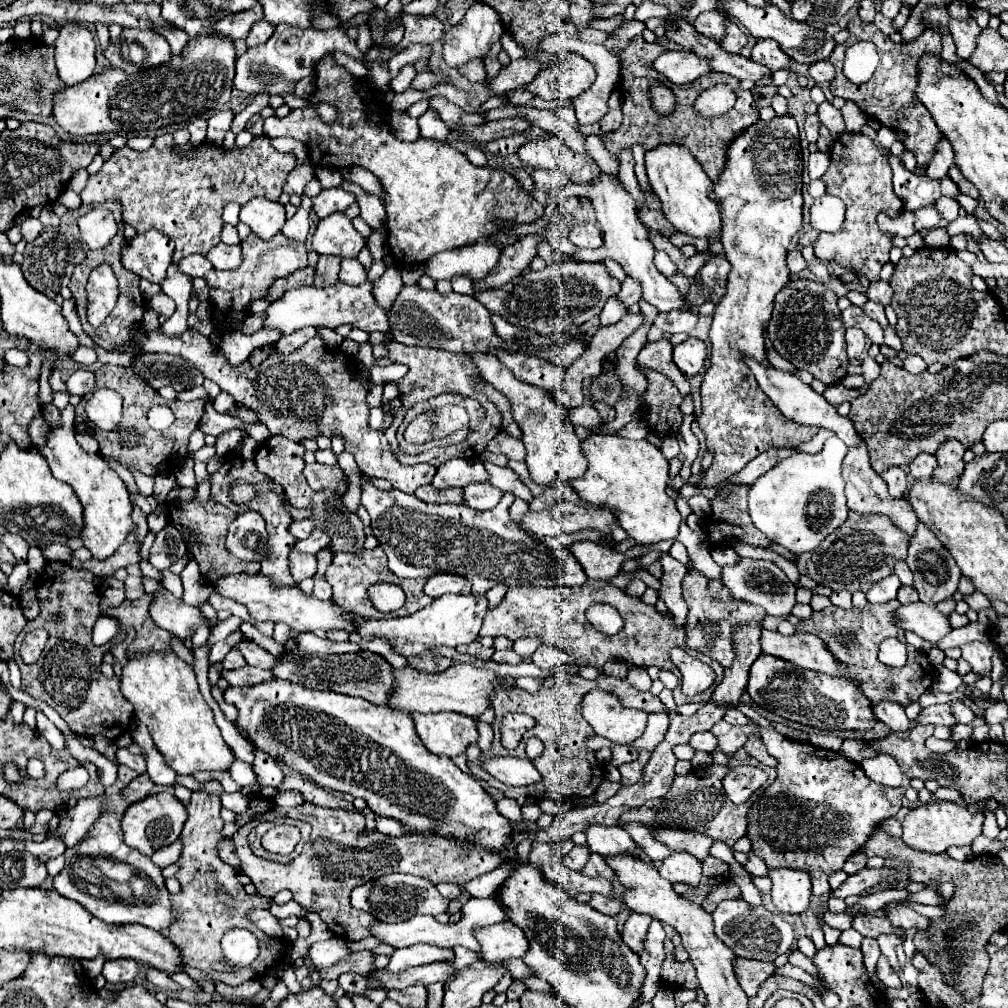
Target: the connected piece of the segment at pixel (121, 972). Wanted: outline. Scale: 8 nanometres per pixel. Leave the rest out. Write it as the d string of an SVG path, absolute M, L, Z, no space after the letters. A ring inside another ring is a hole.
M106 960L102 976L108 982L132 982L138 974L138 964L134 960Z

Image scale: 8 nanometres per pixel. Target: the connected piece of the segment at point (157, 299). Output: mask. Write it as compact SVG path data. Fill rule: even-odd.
M158 292L150 298L150 306L158 312L158 314L164 314L166 318L174 314L174 300L168 298L164 292Z

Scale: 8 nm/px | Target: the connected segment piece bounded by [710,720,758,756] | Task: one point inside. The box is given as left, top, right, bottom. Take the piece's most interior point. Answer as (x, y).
(731, 738)

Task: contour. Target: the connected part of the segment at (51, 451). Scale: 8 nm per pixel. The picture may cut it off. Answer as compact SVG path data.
M68 404L62 410L60 424L48 430L46 446L40 448L40 454L46 458L52 476L60 482L70 484L80 498L80 504L84 508L84 528L80 530L80 540L84 542L84 548L88 548L94 558L106 560L118 550L118 546L126 540L128 532L134 528L130 520L132 504L128 500L126 484L120 480L120 476L110 470L108 462L102 456L90 456L84 452L74 439L74 427L75 408Z

